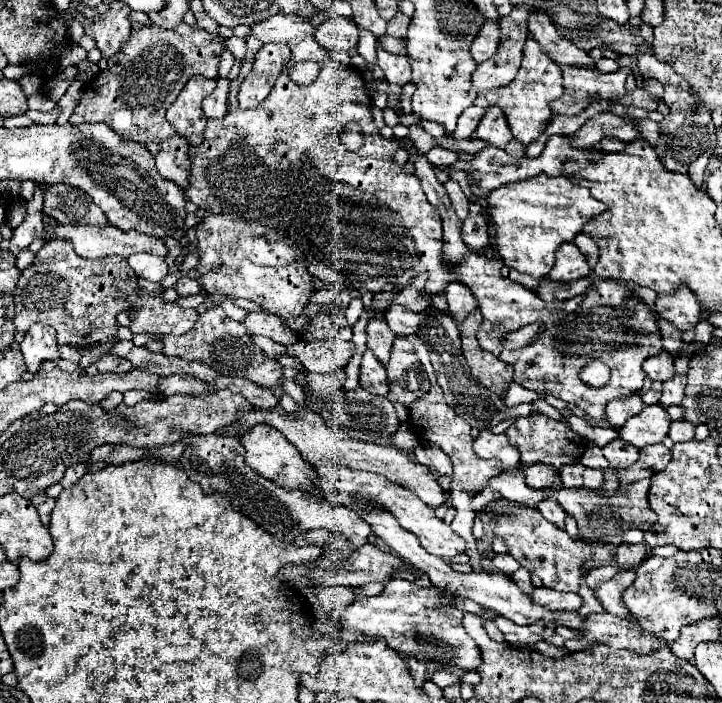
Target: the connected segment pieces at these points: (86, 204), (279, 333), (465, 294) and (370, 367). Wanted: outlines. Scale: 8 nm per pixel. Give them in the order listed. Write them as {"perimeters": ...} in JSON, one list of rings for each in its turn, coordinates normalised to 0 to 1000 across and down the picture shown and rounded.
{"perimeters":[[[[60,262],[62,290],[60,296],[71,304],[79,316],[87,319],[148,319],[145,304],[126,287],[120,276],[109,267],[98,267],[93,262]]],[[[348,444],[339,452],[339,467],[345,475],[359,475],[359,478],[370,478],[378,486],[386,489],[403,489],[411,486],[411,475],[406,469],[400,469],[384,450],[367,447],[367,444]]],[[[627,401],[625,407],[619,407],[616,421],[619,421],[622,444],[633,461],[641,461],[641,452],[647,452],[647,447],[652,447],[661,438],[655,418],[639,401]]],[[[506,498],[506,504],[503,504],[497,549],[511,555],[514,560],[536,560],[536,555],[539,555],[533,521],[519,509],[519,504],[514,498]]]]}

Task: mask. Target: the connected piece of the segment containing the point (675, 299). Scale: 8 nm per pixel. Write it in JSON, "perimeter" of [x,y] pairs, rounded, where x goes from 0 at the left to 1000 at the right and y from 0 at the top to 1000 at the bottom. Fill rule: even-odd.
{"perimeter":[[[940,407],[929,418],[913,418],[907,427],[907,441],[916,452],[932,458],[943,472],[960,467],[971,455],[971,435],[952,407]]]}

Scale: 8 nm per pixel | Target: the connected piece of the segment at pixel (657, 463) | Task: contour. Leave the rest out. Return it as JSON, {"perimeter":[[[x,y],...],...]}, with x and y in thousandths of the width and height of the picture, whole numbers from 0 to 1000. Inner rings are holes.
{"perimeter":[[[918,632],[893,634],[893,637],[888,637],[885,651],[877,663],[855,666],[855,680],[860,683],[860,688],[868,688],[868,686],[880,686],[880,683],[904,677],[913,669],[918,669],[927,654],[929,654],[929,643]]]}

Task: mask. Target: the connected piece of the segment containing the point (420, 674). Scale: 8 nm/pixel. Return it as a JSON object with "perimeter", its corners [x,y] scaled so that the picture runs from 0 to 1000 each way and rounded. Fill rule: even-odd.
{"perimeter":[[[561,933],[561,942],[564,942],[566,953],[569,953],[572,967],[575,967],[575,970],[589,970],[589,956],[591,956],[591,947],[589,947],[583,939],[578,939],[575,933]]]}

